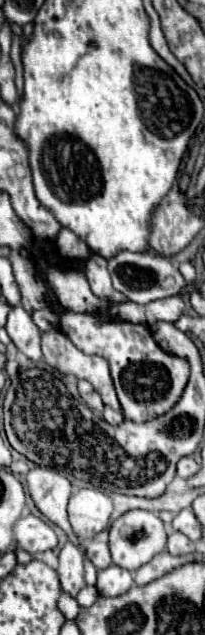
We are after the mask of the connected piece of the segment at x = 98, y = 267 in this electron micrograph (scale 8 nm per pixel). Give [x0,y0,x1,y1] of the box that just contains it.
[83,253,125,303]

